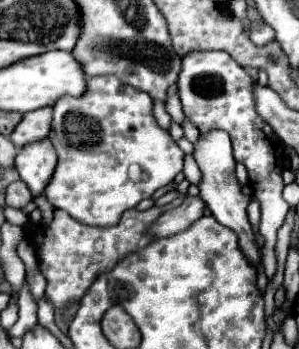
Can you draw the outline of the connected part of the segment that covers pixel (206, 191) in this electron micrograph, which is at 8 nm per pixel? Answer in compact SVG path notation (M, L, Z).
M208 131L208 133L200 133L198 141L194 143L194 159L200 167L200 173L202 173L202 181L198 183L198 189L200 189L200 195L202 199L206 201L208 209L212 211L212 215L216 217L218 223L230 227L236 235L238 235L238 243L240 243L240 249L246 253L246 257L258 265L260 261L260 247L254 239L254 233L252 233L252 227L250 227L250 221L248 221L248 203L250 203L250 197L242 193L242 187L234 175L234 165L232 165L232 147L230 147L230 137L226 135L226 131Z

